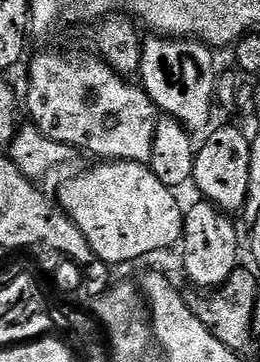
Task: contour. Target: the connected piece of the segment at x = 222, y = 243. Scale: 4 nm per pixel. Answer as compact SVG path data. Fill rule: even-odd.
M198 202L183 217L184 262L182 271L199 288L214 290L240 267L239 232L230 215L210 202Z

